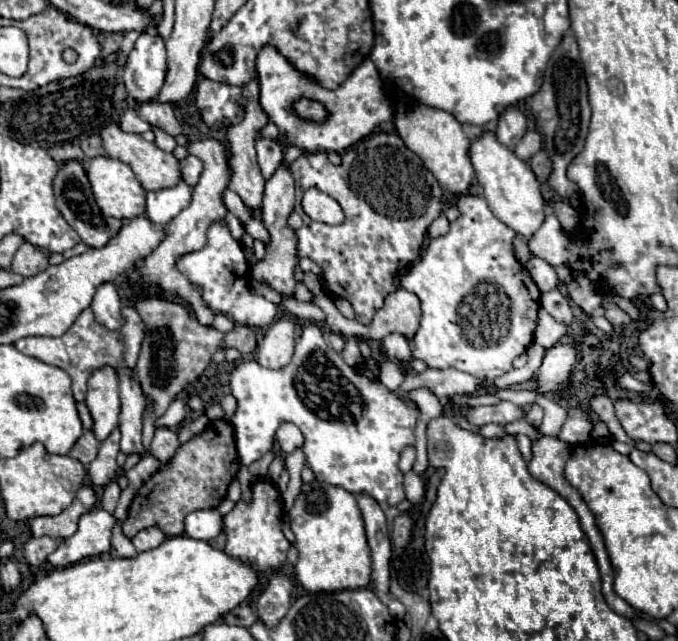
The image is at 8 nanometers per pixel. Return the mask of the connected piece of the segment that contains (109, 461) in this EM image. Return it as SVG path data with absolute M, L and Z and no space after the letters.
M115 428L99 446L97 458L87 466L89 478L93 486L105 486L111 480L115 480L119 466L117 466L117 454L119 454L119 430Z

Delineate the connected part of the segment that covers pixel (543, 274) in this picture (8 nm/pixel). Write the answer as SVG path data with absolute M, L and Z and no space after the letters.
M529 258L529 262L527 262L525 268L527 268L527 272L531 274L533 282L539 286L541 294L559 288L557 272L555 272L545 260L541 260L541 258Z

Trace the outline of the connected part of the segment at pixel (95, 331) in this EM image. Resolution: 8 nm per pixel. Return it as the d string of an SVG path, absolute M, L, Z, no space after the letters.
M131 306L125 308L125 320L127 320L127 324L121 332L109 332L99 322L95 322L91 308L87 308L79 314L79 318L73 322L73 326L63 336L59 336L59 338L21 338L19 342L15 342L15 346L19 352L23 352L27 356L35 356L37 360L41 360L45 364L63 368L73 380L75 400L83 402L85 392L87 392L87 378L95 368L101 368L105 364L109 364L113 368L119 364L135 368L139 346L145 336L145 326L143 326L143 320L139 318L137 310Z

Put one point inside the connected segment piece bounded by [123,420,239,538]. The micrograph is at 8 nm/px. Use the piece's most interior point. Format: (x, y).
(198, 476)

